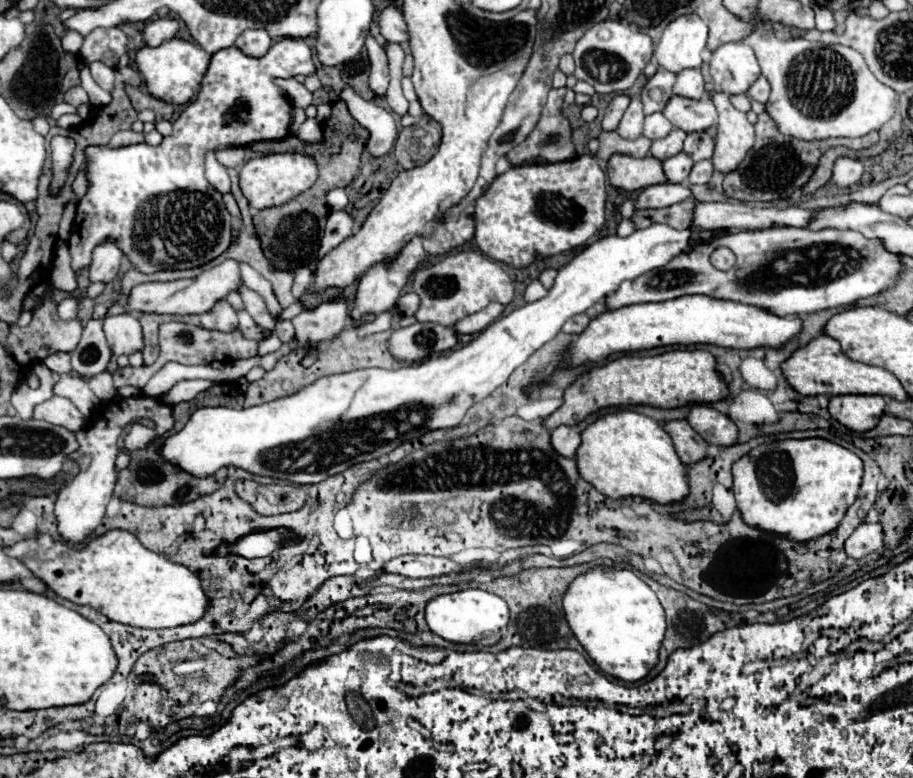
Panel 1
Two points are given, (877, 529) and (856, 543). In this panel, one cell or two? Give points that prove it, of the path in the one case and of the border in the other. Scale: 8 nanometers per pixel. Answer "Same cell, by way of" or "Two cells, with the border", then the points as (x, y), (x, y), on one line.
Same cell, by way of (865, 536)

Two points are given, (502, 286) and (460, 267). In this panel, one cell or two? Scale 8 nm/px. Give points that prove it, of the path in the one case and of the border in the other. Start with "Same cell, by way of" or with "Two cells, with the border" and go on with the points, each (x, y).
Same cell, by way of (480, 274)

